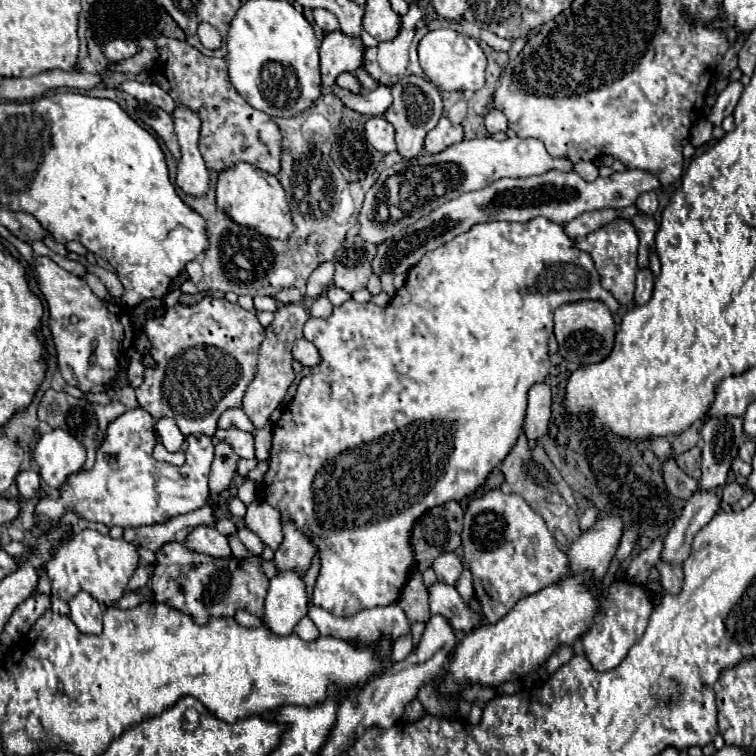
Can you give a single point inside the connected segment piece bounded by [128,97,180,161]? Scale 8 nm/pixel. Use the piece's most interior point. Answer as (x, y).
(154, 117)

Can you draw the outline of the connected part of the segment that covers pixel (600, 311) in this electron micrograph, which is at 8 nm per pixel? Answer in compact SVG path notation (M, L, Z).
M602 301L566 303L554 311L554 335L558 339L558 353L574 363L600 363L608 357L614 345L614 319Z

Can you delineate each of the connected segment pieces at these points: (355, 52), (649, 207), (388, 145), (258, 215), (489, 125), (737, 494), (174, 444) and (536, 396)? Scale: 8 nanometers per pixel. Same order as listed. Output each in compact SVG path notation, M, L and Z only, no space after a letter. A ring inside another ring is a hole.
M340 31L328 33L320 45L320 73L322 89L334 85L336 77L344 71L356 71L364 61L362 39L352 39Z
M648 191L648 193L642 193L638 199L636 199L636 207L640 213L646 213L646 215L654 215L658 211L658 197L654 191Z
M370 117L364 127L366 141L380 153L390 153L396 149L394 127L384 117Z
M238 163L236 167L222 171L218 175L216 201L218 201L218 207L226 215L230 215L236 223L240 223L244 227L252 227L254 231L258 231L266 237L286 241L294 233L294 223L292 223L290 207L284 197L282 185L278 183L278 179L276 179L276 183L270 183L268 177L258 167L252 167L250 163Z
M490 109L488 115L486 115L486 131L490 135L498 133L498 131L506 131L508 129L508 119L502 111L496 111L496 109Z
M728 483L728 485L724 487L724 491L722 491L722 501L734 505L736 501L740 501L742 493L744 493L744 489L742 489L738 483Z
M172 419L156 421L156 431L158 431L158 435L160 435L160 439L168 451L172 451L172 453L180 451L182 443L184 443L184 435L176 427L176 423L172 423Z
M536 383L528 391L528 409L526 409L526 421L524 421L524 433L528 437L528 445L534 447L538 439L548 431L550 421L550 385L548 383Z

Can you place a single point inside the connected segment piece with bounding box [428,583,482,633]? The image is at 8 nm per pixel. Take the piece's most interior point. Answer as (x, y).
(444, 600)

